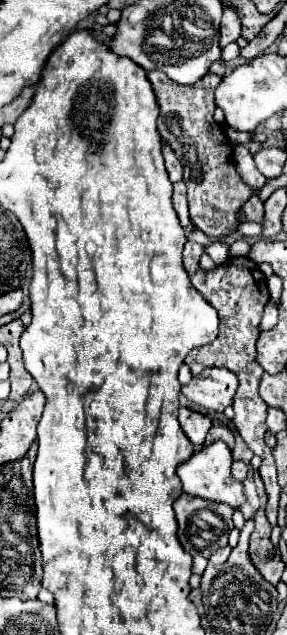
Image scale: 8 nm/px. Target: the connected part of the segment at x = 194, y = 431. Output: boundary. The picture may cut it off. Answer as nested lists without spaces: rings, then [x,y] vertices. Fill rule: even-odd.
[[[179,407],[179,423],[187,439],[193,443],[193,447],[199,449],[205,443],[207,431],[211,429],[211,417],[187,407]]]

